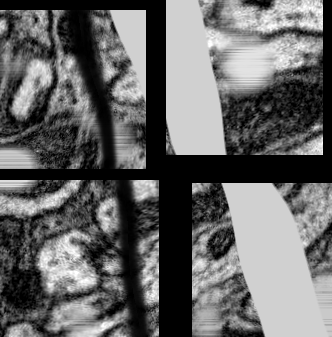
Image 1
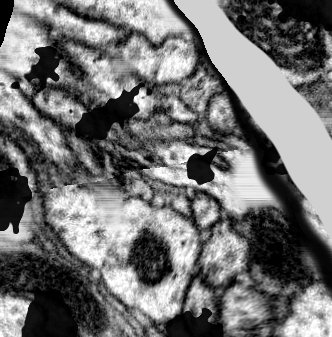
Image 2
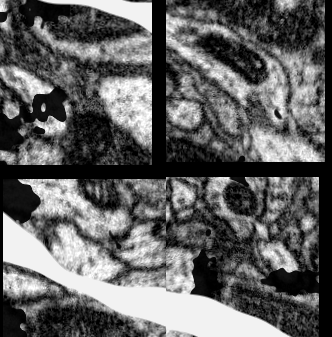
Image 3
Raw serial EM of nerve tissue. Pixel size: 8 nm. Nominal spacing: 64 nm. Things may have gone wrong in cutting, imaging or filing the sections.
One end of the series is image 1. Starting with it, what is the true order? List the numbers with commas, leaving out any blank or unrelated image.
1, 3, 2

